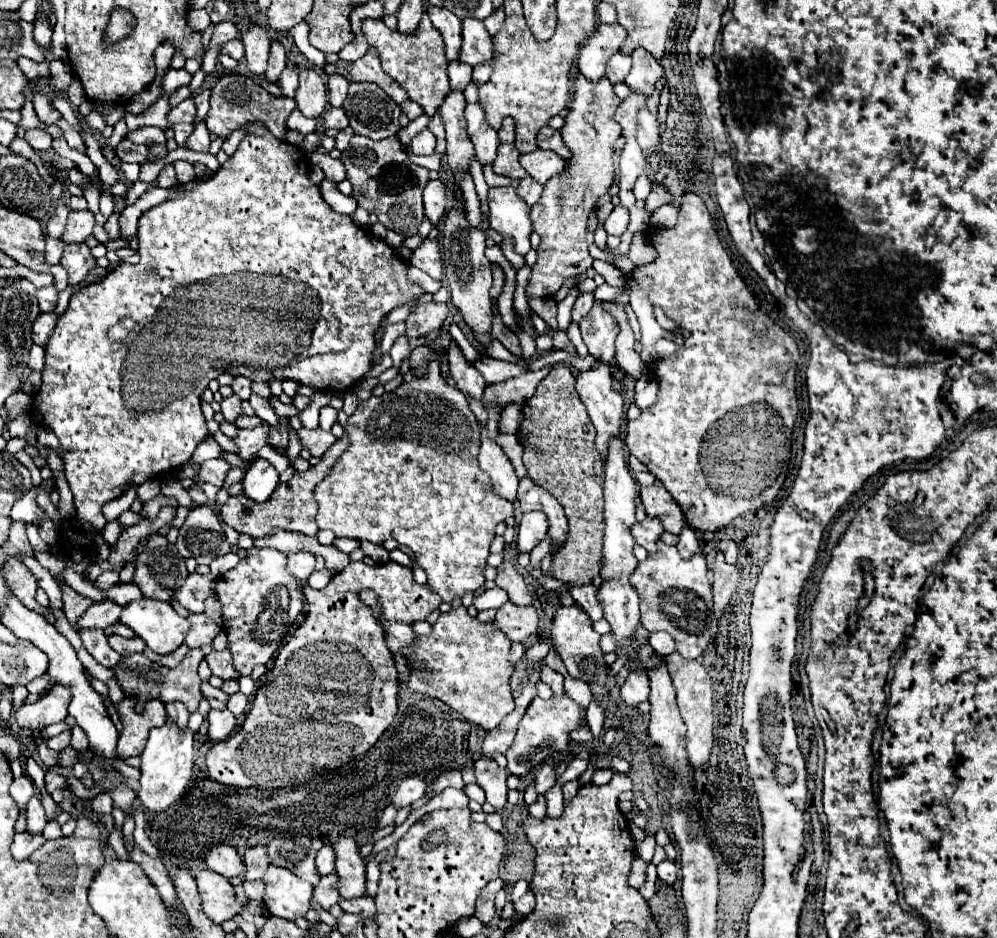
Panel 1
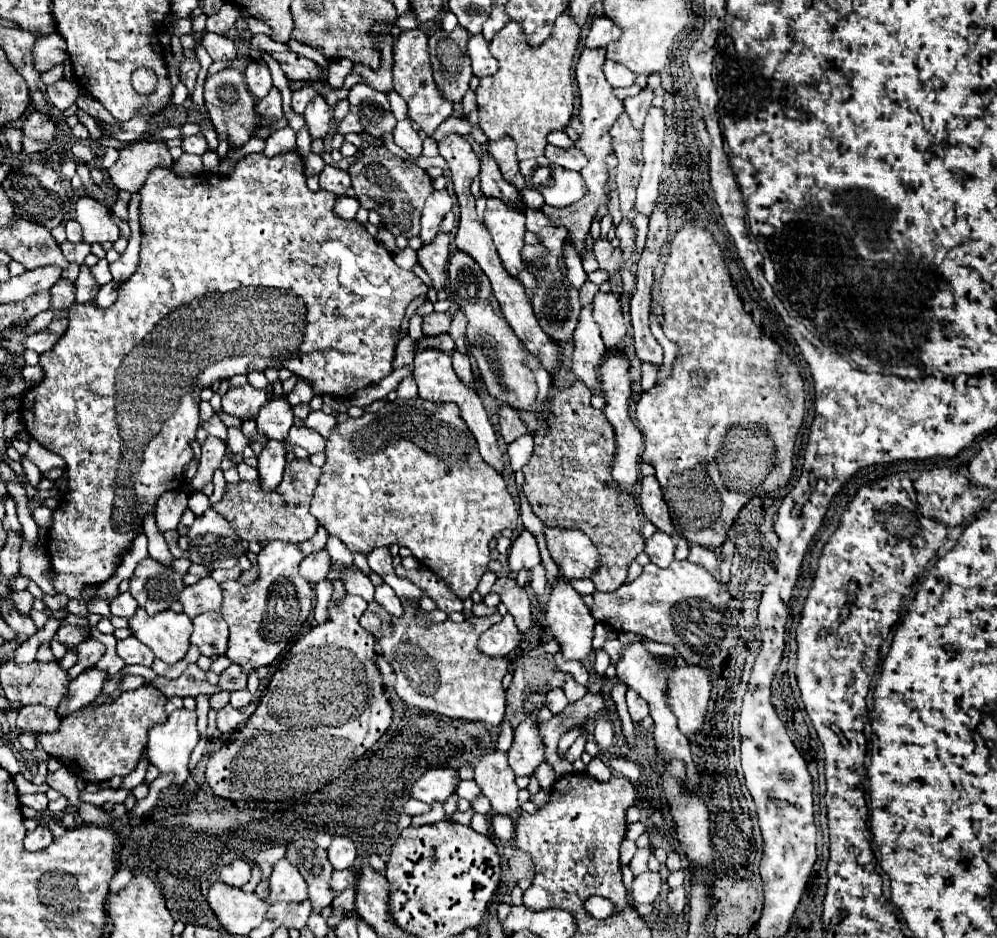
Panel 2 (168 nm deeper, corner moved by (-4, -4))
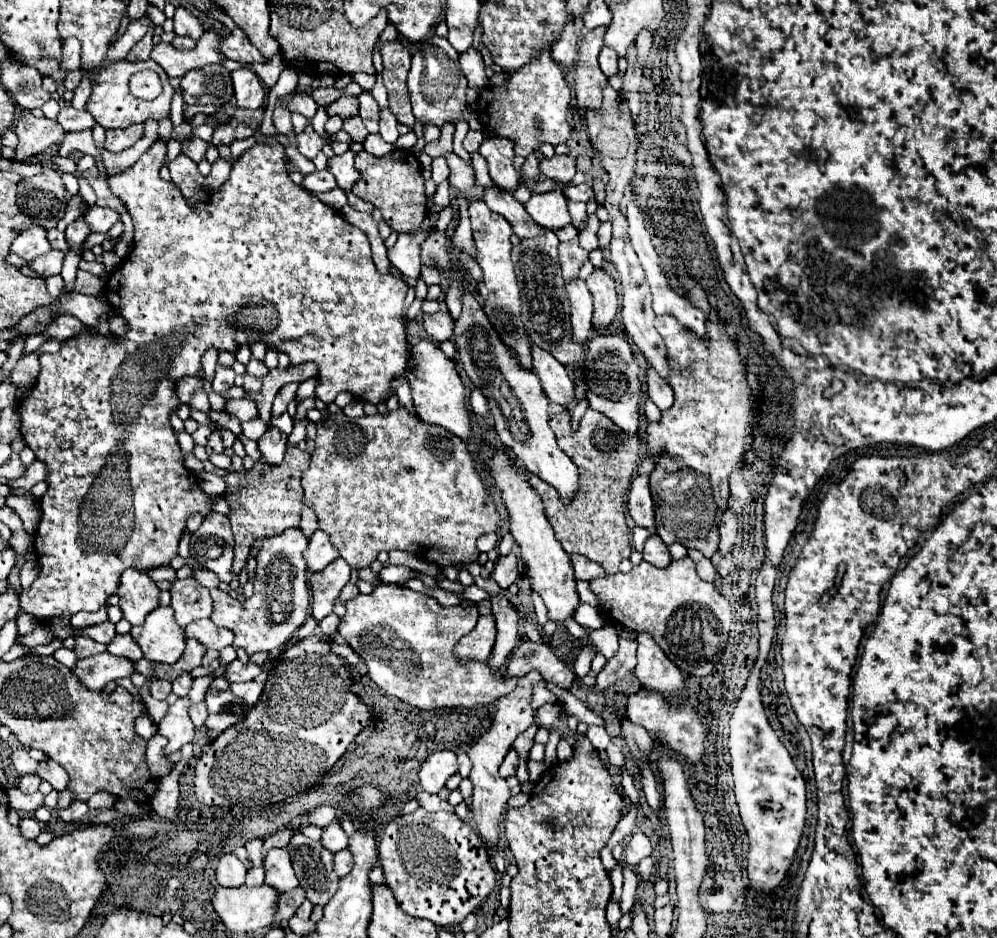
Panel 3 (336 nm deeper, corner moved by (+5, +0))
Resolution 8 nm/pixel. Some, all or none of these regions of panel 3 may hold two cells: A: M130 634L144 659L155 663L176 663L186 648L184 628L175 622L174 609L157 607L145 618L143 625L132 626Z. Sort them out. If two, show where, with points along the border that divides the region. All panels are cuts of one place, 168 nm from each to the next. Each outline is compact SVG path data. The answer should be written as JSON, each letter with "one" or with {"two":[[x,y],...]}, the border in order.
{"A":"one"}

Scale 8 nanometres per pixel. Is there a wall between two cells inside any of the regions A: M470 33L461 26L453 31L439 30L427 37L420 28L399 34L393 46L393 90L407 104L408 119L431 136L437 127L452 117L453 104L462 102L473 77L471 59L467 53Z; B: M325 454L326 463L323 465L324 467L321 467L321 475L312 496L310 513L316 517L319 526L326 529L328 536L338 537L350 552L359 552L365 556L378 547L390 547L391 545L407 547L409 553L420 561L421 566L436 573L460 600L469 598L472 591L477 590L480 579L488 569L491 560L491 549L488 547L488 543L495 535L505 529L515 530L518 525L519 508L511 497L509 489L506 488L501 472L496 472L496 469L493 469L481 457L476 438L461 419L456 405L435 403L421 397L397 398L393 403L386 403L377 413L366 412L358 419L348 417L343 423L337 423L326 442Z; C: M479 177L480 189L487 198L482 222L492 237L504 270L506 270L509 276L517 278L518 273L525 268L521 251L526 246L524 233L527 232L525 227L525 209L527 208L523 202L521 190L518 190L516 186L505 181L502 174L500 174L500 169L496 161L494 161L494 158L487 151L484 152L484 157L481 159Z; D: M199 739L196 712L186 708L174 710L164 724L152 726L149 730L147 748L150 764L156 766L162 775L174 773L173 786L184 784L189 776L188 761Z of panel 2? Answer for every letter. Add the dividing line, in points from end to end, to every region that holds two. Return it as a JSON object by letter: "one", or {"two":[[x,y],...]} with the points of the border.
{"A":{"two":[[429,38],[427,40],[427,47],[433,81],[440,93],[452,104]]},"B":"one","C":{"two":[[487,198],[490,196],[499,198],[524,212]]},"D":"one"}

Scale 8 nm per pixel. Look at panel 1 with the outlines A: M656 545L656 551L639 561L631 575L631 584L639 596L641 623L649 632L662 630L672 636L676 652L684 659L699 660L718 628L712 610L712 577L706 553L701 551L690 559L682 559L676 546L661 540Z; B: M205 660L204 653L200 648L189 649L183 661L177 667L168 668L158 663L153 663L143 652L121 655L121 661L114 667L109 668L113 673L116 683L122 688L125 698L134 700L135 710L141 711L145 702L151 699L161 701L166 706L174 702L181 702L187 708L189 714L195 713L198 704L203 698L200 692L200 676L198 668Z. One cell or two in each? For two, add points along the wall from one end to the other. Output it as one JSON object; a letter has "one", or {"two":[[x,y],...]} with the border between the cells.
{"A":"one","B":"one"}

